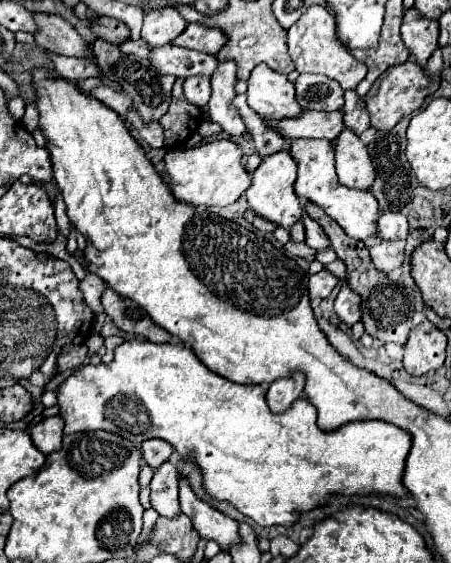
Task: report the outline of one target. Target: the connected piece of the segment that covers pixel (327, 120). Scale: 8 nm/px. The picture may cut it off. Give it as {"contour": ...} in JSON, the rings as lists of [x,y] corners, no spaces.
{"contour":[[[305,111],[299,119],[281,119],[273,121],[279,135],[285,137],[303,137],[303,139],[327,139],[333,141],[345,129],[343,111],[321,113]]]}

